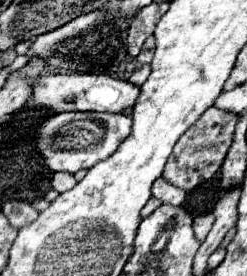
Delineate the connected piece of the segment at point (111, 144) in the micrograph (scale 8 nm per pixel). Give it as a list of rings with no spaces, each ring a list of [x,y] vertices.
[[[62,112],[46,120],[38,130],[38,150],[42,152],[46,166],[54,172],[74,174],[80,168],[92,168],[96,162],[110,158],[120,142],[132,132],[132,116],[108,114],[108,112]]]

